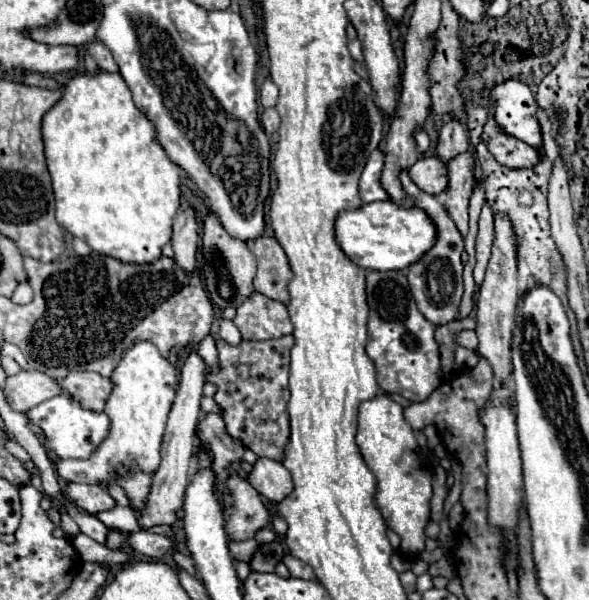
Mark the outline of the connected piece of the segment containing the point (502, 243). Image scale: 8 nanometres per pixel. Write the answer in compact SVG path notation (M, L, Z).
M495 216L495 240L493 252L487 264L485 280L481 284L481 296L477 302L475 314L475 332L479 338L481 356L485 356L491 366L493 374L499 382L509 382L511 374L511 332L515 326L515 306L517 306L517 252L513 252L513 228L509 228L509 220L505 216Z

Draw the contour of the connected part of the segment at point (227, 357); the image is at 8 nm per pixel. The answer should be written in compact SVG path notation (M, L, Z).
M281 336L277 340L263 342L241 342L237 346L217 340L219 368L207 372L207 382L217 386L213 400L223 410L223 420L229 436L241 440L245 448L253 450L257 456L271 460L283 458L283 446L289 440L289 416L287 416L287 370L289 370L289 350L293 346L293 336Z

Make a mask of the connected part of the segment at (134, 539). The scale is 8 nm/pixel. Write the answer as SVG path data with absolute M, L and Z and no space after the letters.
M133 532L129 534L129 546L147 558L161 558L165 552L169 552L171 540L151 532Z

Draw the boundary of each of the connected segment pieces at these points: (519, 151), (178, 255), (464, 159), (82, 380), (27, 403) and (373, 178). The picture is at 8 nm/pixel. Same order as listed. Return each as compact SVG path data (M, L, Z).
M489 116L483 128L485 146L493 154L493 158L509 168L531 168L539 160L539 152L535 148L529 148L529 144L503 134L495 120Z
M181 208L173 222L173 236L171 236L171 246L173 246L173 260L189 274L195 270L195 252L199 246L199 226L195 220L193 208Z
M469 152L459 154L447 164L449 170L449 184L445 190L445 210L449 212L451 220L455 222L457 230L467 236L467 208L469 208L469 196L473 190L473 158Z
M69 372L69 376L57 380L67 396L77 400L83 408L91 412L103 412L105 402L113 390L109 378L97 372Z
M25 370L15 376L7 376L3 392L7 404L15 412L27 412L33 406L61 394L61 388L55 382L55 378L37 370Z
M375 150L367 164L365 164L365 170L361 174L361 180L359 180L359 196L361 200L367 204L367 202L377 202L377 200L385 200L387 194L383 192L381 184L379 184L379 178L381 178L381 170L383 170L383 152Z

